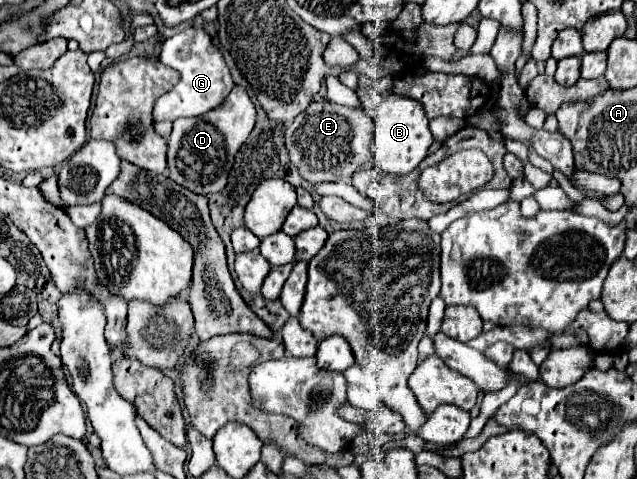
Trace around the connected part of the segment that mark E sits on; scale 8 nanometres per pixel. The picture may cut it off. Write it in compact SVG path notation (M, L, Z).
M316 100L288 126L284 144L290 152L290 160L298 166L298 172L304 180L336 182L350 178L370 160L372 128L372 118L364 110L338 106L330 100Z

